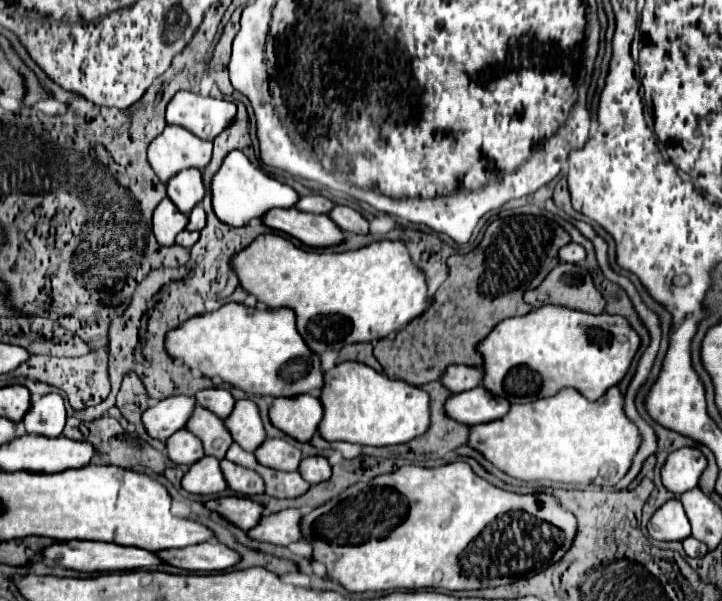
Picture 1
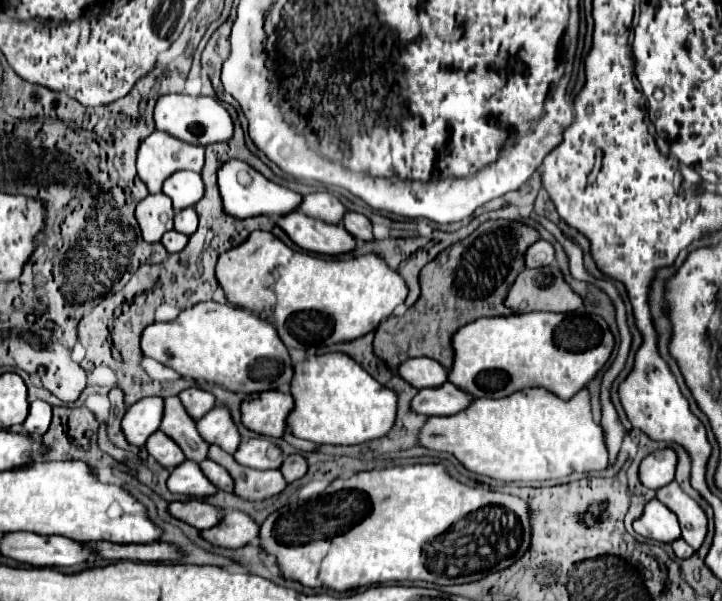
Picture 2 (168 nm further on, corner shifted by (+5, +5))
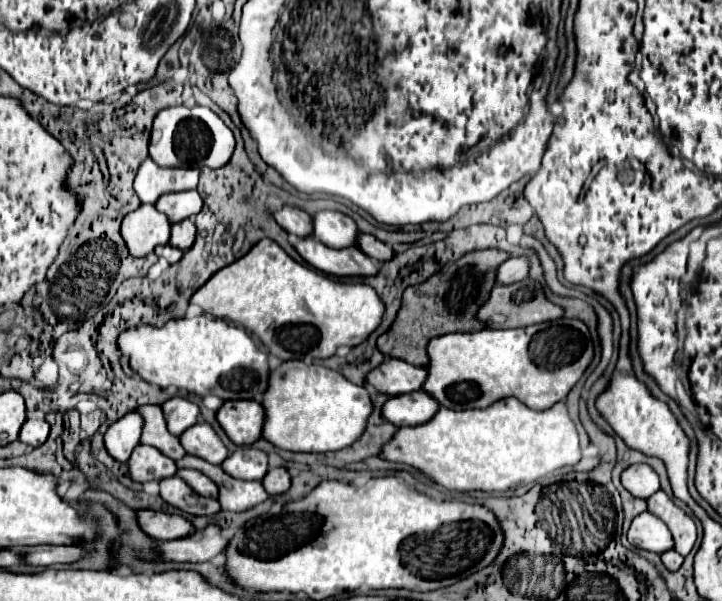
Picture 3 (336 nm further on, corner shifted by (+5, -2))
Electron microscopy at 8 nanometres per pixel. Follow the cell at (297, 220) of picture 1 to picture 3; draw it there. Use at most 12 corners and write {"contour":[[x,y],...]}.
{"contour":[[313,237],[295,243],[315,269],[335,277],[377,275],[359,247],[331,249]]}

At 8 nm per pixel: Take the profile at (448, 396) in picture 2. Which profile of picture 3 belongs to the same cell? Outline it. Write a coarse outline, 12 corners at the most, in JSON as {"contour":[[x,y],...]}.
{"contour":[[425,391],[389,397],[381,413],[395,427],[427,423],[439,405]]}

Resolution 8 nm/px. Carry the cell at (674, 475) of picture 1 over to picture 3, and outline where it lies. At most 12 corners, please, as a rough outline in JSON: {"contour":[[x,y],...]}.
{"contour":[[645,463],[627,467],[621,483],[633,497],[659,491],[657,473]]}

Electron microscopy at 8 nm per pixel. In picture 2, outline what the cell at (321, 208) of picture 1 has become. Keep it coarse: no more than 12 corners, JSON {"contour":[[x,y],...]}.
{"contour":[[329,192],[307,194],[299,210],[339,224],[347,208]]}

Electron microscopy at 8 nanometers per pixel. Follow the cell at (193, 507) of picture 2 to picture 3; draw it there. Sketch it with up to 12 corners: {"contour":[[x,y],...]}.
{"contour":[[137,511],[155,541],[185,537],[193,525],[181,515]]}

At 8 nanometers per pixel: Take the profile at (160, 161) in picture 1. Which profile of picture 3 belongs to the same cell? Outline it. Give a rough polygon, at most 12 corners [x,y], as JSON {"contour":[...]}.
{"contour":[[147,157],[133,187],[141,203],[195,189],[199,169],[163,169]]}

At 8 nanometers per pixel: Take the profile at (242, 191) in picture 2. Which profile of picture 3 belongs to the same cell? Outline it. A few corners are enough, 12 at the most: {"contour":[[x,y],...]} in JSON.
{"contour":[[285,205],[275,221],[295,237],[311,237],[311,215]]}

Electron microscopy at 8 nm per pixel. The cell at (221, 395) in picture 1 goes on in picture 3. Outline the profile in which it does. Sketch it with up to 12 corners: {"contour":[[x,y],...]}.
{"contour":[[181,397],[165,401],[161,409],[167,429],[181,435],[195,425],[199,407]]}

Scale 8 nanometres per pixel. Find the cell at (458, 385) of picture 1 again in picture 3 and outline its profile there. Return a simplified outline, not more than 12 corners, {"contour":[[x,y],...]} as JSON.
{"contour":[[387,359],[365,377],[389,397],[419,391],[427,371]]}

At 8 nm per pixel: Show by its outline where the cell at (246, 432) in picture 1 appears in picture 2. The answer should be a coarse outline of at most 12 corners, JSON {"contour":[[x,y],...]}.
{"contour":[[219,404],[197,420],[199,434],[229,454],[241,434],[227,406]]}

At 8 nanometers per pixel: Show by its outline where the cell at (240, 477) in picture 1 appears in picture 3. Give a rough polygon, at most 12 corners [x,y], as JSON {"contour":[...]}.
{"contour":[[179,469],[175,475],[201,497],[219,495],[215,483],[195,469]]}

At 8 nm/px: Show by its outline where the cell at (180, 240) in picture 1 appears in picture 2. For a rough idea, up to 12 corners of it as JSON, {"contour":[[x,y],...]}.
{"contour":[[177,230],[163,234],[163,244],[171,254],[185,248],[187,234]]}

